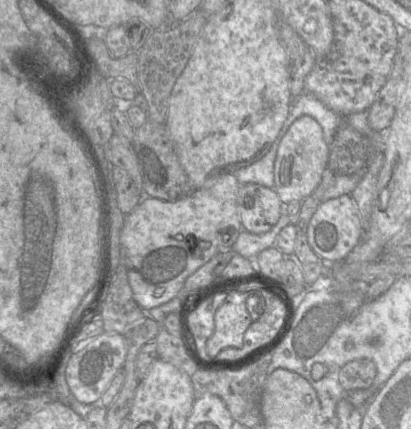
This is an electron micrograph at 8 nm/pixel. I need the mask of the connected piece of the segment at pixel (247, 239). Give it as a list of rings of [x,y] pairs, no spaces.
[[[281,215],[278,222],[266,233],[252,234],[242,231],[233,246],[235,254],[249,260],[255,260],[260,252],[269,248],[275,248],[275,240],[279,232],[291,223],[287,215]]]

